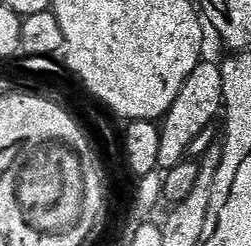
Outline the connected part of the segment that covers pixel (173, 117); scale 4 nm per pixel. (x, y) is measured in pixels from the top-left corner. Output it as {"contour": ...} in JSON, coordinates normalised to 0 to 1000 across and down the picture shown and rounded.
{"contour":[[[829,252],[785,260],[777,285],[761,285],[761,317],[745,317],[745,333],[729,333],[729,366],[713,366],[713,398],[697,398],[697,415],[681,415],[681,447],[665,447],[665,463],[637,492],[629,687],[681,687],[757,630],[749,618],[765,610],[769,581],[829,528],[833,500],[861,472],[869,484],[884,467],[892,415],[880,260],[865,252],[857,260],[829,260]]]}

